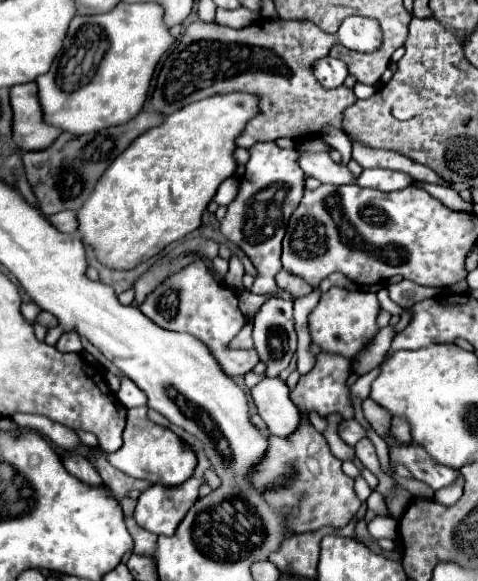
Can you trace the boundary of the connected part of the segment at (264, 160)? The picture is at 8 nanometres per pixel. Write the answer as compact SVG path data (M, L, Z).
M275 141L257 143L249 149L249 161L245 165L245 175L233 203L227 207L227 215L221 221L221 233L239 245L247 257L257 267L259 275L255 277L251 293L257 295L277 294L284 300L293 300L292 296L280 291L275 283L275 275L281 269L281 241L285 235L287 221L297 209L305 193L305 173L297 163L295 149L281 149Z

